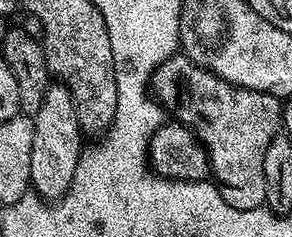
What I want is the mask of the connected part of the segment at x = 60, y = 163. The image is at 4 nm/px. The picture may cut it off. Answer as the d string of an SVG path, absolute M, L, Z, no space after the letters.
M62 85L49 86L46 101L35 115L34 149L30 152L31 190L45 201L62 198L74 181L82 150L82 132L70 93Z

